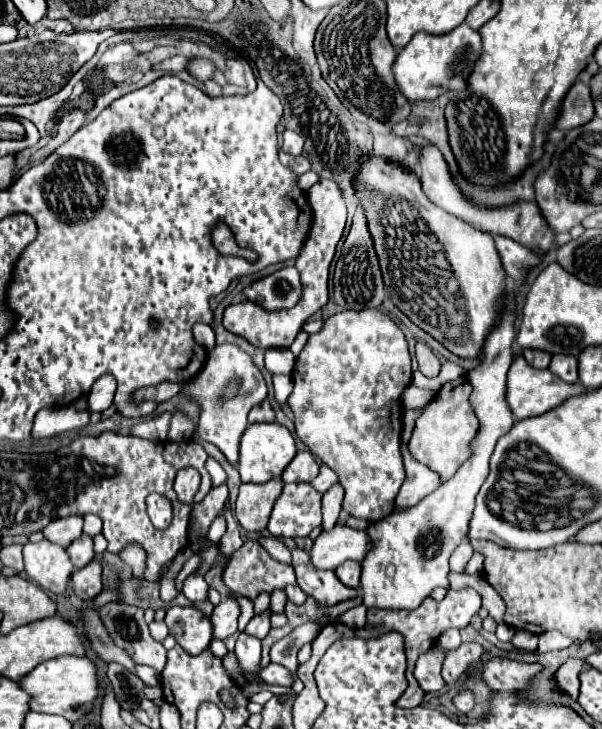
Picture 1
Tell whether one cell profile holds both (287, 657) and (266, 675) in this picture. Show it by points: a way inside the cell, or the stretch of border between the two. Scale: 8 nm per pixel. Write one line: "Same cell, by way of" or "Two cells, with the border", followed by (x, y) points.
Two cells, with the border (271, 662), (278, 663), (279, 665), (283, 665), (283, 667), (289, 669), (294, 679), (293, 685), (291, 687)

